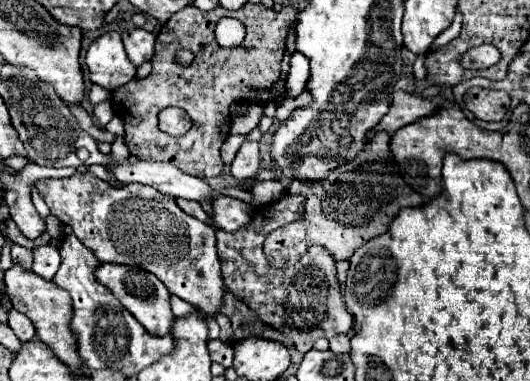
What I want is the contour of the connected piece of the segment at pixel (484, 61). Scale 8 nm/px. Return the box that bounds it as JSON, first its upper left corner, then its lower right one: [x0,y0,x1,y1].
[462,45,500,71]

